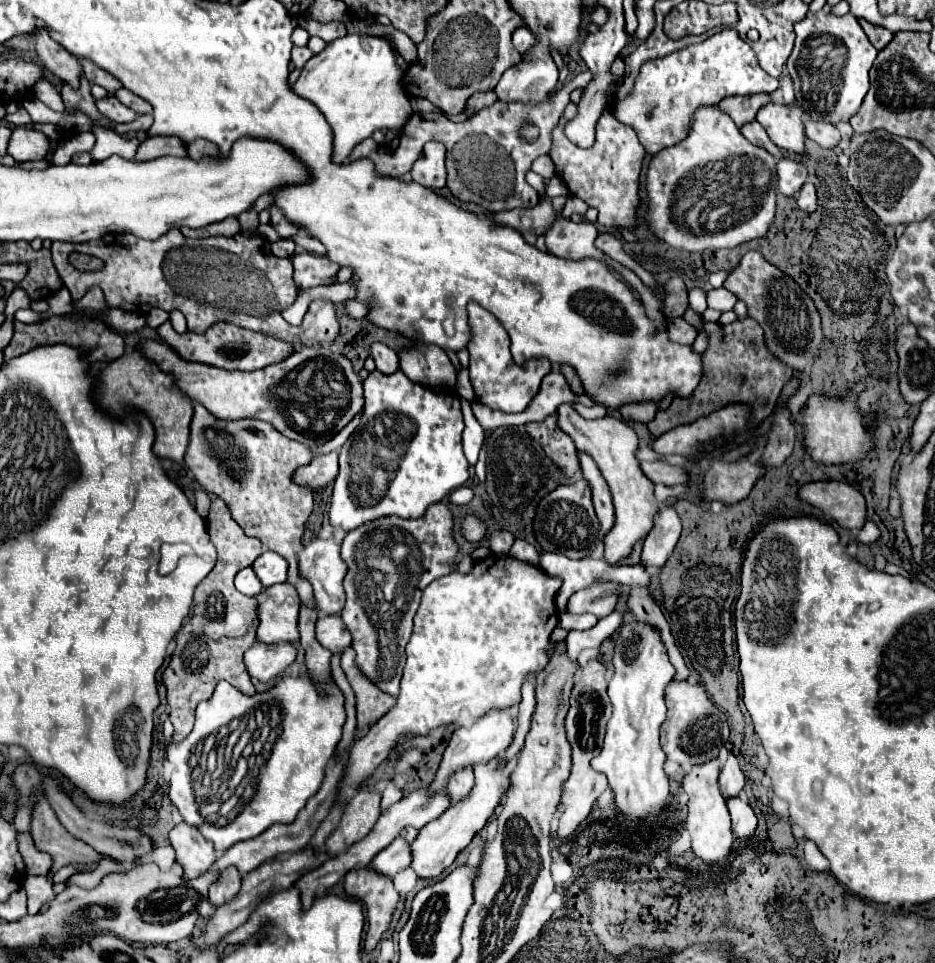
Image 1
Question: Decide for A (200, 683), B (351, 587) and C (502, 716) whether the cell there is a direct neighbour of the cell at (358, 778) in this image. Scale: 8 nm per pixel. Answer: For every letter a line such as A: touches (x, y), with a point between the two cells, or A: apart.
A: apart
B: touches (419, 603)
C: touches (494, 710)

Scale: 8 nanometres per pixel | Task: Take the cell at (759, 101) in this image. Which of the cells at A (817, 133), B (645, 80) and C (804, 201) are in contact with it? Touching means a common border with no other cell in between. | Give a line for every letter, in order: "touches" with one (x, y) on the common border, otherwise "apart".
A: apart
B: touches (745, 95)
C: apart

